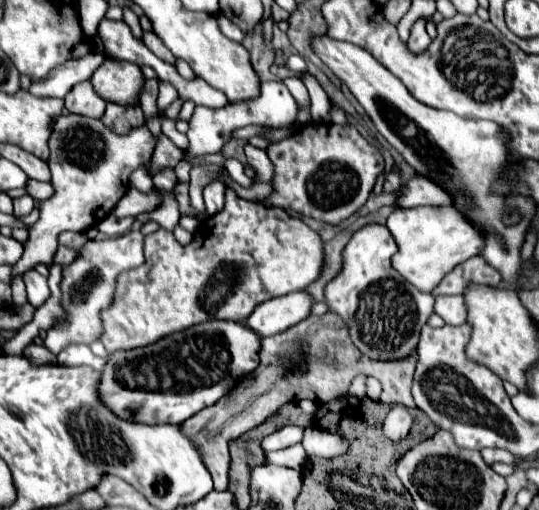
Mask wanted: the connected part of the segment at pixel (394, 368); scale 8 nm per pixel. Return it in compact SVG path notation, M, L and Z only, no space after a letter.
M325 313L321 317L307 317L301 323L289 327L287 331L263 337L259 351L259 365L253 373L243 377L225 397L221 397L213 407L205 407L187 421L183 421L181 433L193 441L203 457L205 467L213 477L215 491L227 489L227 471L229 471L229 449L227 443L237 435L253 429L263 423L263 419L277 408L303 397L315 403L327 403L341 393L347 393L349 383L357 375L373 375L382 384L379 400L385 404L400 404L414 408L415 402L411 386L417 364L416 352L407 359L391 363L369 361L359 349L349 341L347 325L335 315Z

